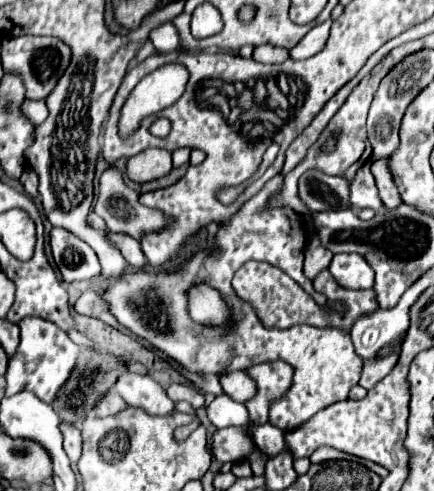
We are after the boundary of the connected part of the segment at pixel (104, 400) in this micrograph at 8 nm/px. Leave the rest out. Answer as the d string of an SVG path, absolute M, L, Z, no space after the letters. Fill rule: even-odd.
M108 391L104 393L104 397L100 397L100 405L96 405L94 413L98 417L108 417L108 415L116 415L118 411L124 409L124 399L120 399L120 395L116 391Z

